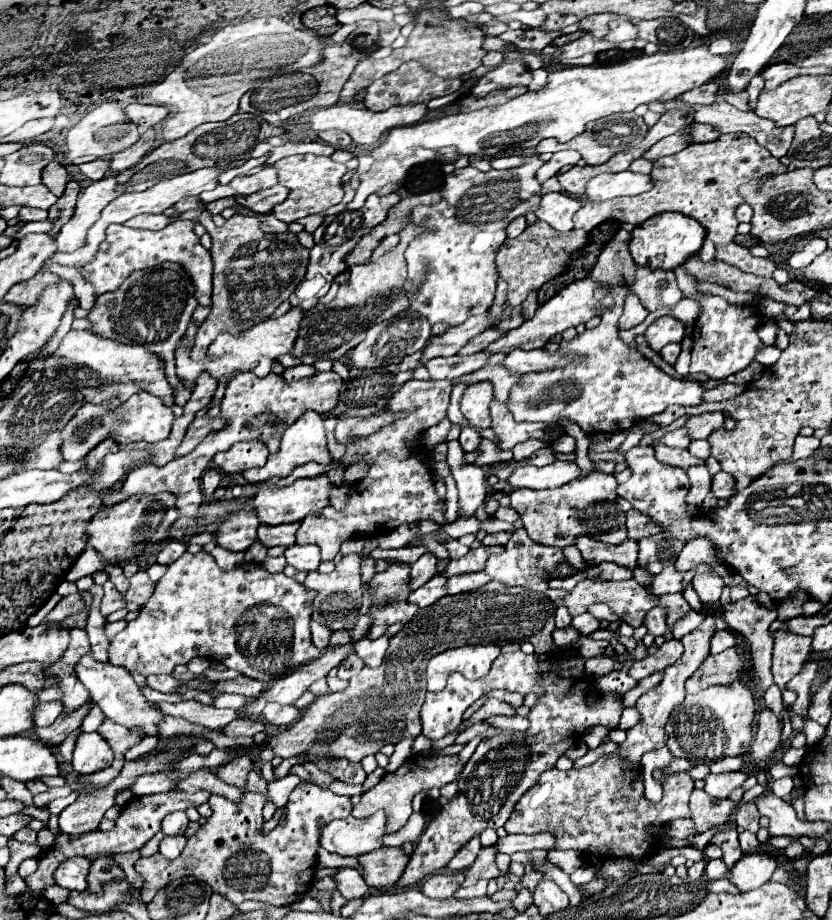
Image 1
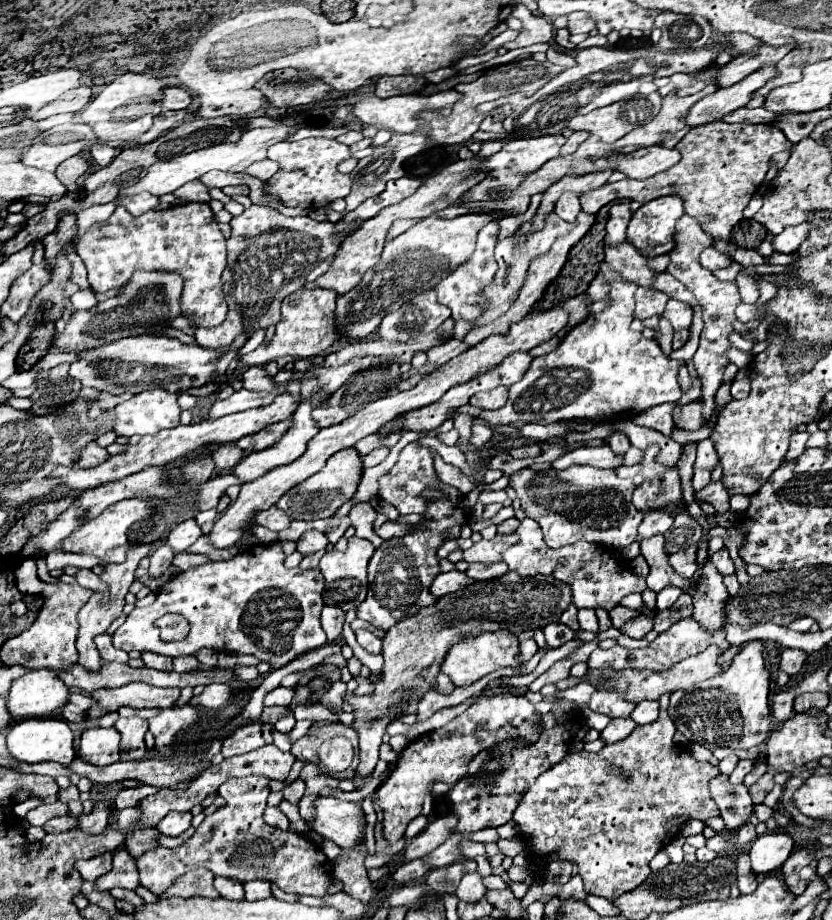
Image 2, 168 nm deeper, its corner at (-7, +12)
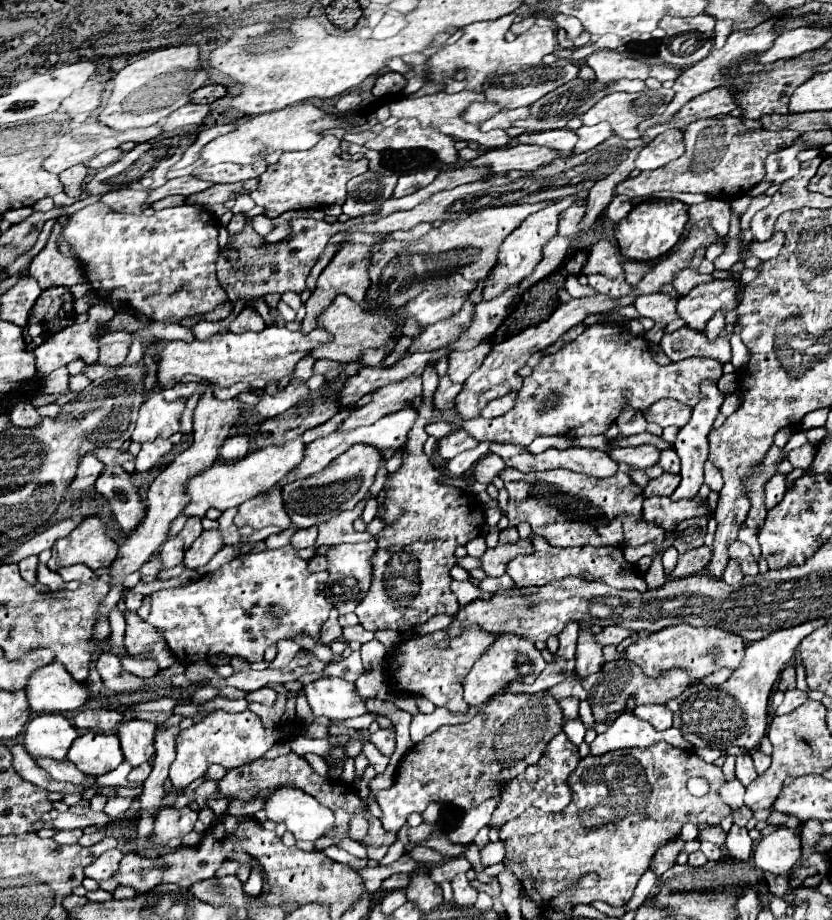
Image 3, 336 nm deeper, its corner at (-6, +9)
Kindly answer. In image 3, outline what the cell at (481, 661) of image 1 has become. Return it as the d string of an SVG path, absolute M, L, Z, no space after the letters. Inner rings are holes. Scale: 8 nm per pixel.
M503 634L493 646L489 646L489 650L475 662L471 672L463 678L465 702L471 706L483 704L491 696L503 692L511 682L533 684L545 666L547 666L547 662L543 660L541 652L533 646L533 642L529 642L517 634Z

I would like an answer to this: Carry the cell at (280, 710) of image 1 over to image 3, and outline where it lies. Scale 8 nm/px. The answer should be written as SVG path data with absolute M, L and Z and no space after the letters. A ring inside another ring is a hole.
M261 688L257 692L247 694L249 702L259 702L259 704L265 704L265 706L273 706L275 698L277 698L277 692L273 688Z

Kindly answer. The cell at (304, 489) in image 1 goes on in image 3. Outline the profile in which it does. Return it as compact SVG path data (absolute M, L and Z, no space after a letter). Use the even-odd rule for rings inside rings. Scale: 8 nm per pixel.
M357 444L357 446L351 446L347 452L343 452L341 456L337 456L325 470L283 486L285 510L293 526L309 528L337 516L343 510L353 510L367 496L377 476L377 470L381 466L381 460L383 460L381 450L373 446Z

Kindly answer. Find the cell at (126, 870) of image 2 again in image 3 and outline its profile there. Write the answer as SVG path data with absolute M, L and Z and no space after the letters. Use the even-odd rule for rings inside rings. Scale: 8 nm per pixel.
M125 854L119 866L119 872L113 876L117 884L133 886L139 894L149 892L163 880L165 866L159 862L157 856L147 858L139 854Z

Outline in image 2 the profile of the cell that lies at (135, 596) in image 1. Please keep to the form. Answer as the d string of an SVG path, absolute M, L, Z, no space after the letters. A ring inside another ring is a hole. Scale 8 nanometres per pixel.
M160 545L152 555L150 555L150 571L148 575L152 579L158 579L166 573L166 569L170 567L172 563L172 557L174 557L174 551L170 551L170 547L166 545Z

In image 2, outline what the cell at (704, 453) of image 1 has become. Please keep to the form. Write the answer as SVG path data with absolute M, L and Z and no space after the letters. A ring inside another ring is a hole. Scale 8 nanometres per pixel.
M702 439L698 443L698 455L696 455L696 469L714 469L718 465L718 455L714 449L714 443L710 439Z

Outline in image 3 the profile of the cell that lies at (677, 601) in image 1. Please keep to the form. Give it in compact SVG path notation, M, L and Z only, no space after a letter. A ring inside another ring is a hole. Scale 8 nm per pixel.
M627 516L627 518L623 518L623 530L625 530L625 544L641 546L647 542L653 542L657 546L655 556L661 552L661 544L665 540L665 530L659 524L647 522L645 518Z

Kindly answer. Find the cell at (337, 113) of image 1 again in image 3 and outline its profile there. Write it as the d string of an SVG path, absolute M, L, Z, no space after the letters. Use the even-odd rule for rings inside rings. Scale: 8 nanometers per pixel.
M437 92L437 94L427 94L427 96L421 96L421 98L401 98L401 100L395 100L391 102L391 116L395 118L417 118L423 126L429 126L433 124L435 128L439 128L441 132L453 136L455 140L475 140L479 142L481 146L485 148L503 148L503 146L509 146L511 144L511 136L505 132L505 130L491 130L491 132L481 132L481 124L469 124L465 122L461 116L465 112L465 108L471 104L471 102L483 102L485 100L485 94L481 92L457 92L457 94L447 94L447 92Z

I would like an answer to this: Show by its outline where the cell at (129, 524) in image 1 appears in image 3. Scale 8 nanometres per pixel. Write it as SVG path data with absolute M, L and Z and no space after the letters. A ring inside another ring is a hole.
M89 516L73 530L73 534L55 542L53 556L47 566L51 570L59 570L63 566L87 564L91 570L99 570L107 568L115 560L117 550L119 546L107 534L103 520Z

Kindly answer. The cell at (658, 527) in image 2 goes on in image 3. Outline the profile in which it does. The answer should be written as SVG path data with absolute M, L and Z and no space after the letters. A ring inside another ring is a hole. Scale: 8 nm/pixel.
M651 496L643 502L643 516L649 522L657 522L665 530L673 530L685 518L709 516L709 506L699 498L693 498L693 502L671 502L669 498Z

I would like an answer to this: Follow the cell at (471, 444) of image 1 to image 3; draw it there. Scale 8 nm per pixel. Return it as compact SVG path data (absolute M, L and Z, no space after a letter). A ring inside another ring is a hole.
M455 430L455 432L451 432L449 436L445 436L437 442L437 452L443 460L451 460L451 458L455 458L457 454L461 454L465 450L475 448L477 444L479 442L473 436L465 434L465 430Z

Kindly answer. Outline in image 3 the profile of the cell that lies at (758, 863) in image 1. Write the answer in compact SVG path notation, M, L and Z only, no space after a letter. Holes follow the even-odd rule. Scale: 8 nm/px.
M781 826L769 836L763 836L753 850L755 864L775 876L787 874L801 858L801 838L799 832Z

